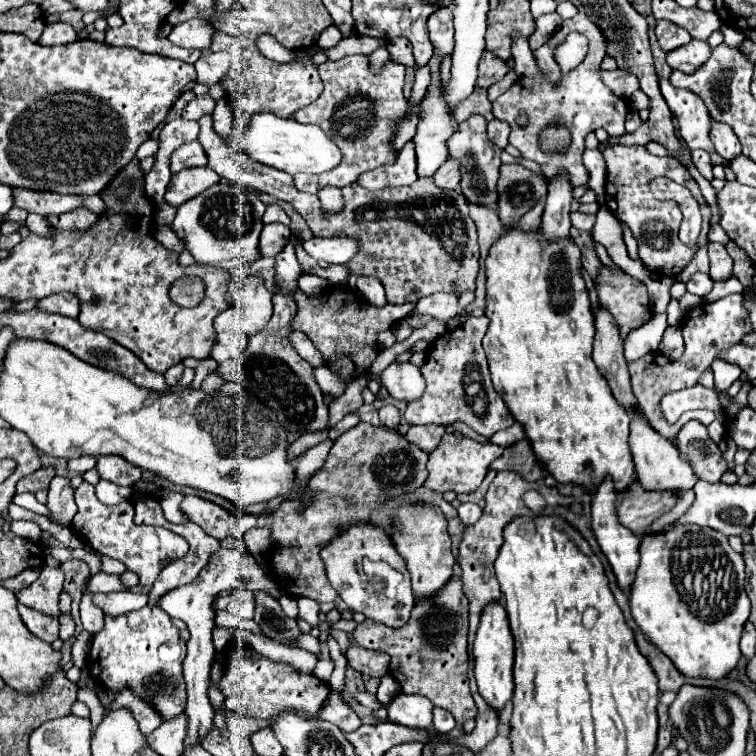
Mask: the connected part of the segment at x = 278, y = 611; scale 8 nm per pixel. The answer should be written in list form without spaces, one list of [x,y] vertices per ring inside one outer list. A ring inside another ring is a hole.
[[[256,591],[254,621],[260,625],[262,635],[278,643],[292,643],[302,635],[296,619],[286,617],[280,603],[268,593]]]

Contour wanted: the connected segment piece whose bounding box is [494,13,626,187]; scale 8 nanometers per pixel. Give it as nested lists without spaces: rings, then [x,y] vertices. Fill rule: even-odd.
[[[576,15],[568,21],[562,23],[562,27],[558,31],[552,33],[552,37],[534,51],[534,59],[538,69],[542,71],[542,77],[520,77],[506,93],[502,93],[496,101],[494,101],[494,117],[498,121],[504,121],[510,125],[510,145],[514,145],[524,159],[532,159],[536,163],[542,165],[544,177],[548,181],[556,179],[556,175],[566,175],[566,179],[570,181],[572,187],[580,187],[586,185],[588,181],[588,173],[582,165],[582,153],[584,153],[584,137],[596,129],[606,129],[610,137],[620,137],[626,133],[624,129],[624,117],[626,117],[626,109],[612,109],[612,103],[626,103],[624,99],[616,97],[612,91],[608,91],[608,87],[602,83],[600,79],[600,57],[598,57],[598,45],[604,45],[604,35],[600,35],[598,27],[586,17],[586,15]],[[570,31],[580,31],[588,37],[590,41],[590,49],[586,59],[572,69],[566,75],[560,75],[560,67],[554,61],[554,49],[556,45],[562,41],[562,37],[566,37]],[[518,113],[526,113],[530,117],[528,127],[520,129],[516,125],[516,115]],[[558,121],[562,125],[566,125],[572,133],[572,145],[564,155],[546,155],[538,149],[538,133],[546,127],[546,123]]]

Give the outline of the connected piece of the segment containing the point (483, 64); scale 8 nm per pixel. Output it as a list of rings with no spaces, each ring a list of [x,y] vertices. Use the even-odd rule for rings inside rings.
[[[484,51],[482,59],[480,59],[480,65],[478,65],[476,87],[488,89],[490,85],[498,83],[506,73],[508,73],[506,63],[502,59],[496,59],[496,55],[488,55],[488,51]]]

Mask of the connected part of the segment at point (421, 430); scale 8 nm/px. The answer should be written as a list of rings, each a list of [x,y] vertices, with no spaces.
[[[416,425],[416,427],[410,427],[408,441],[430,453],[438,447],[442,435],[444,435],[442,425]]]

